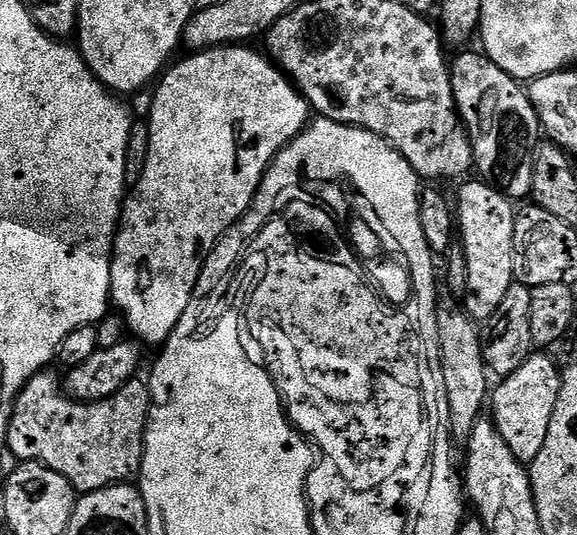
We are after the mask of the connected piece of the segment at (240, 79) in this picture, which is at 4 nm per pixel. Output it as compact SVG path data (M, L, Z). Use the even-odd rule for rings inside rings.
M247 44L223 45L217 49L192 53L185 61L178 62L179 60L177 60L159 78L158 84L155 86L157 89L156 98L152 101L152 114L146 117L149 127L149 151L146 155L146 163L142 175L134 182L130 192L124 198L120 211L120 223L116 231L116 242L112 248L111 304L115 308L117 305L116 309L120 317L123 318L127 332L137 342L143 343L145 346L148 344L160 347L171 338L174 327L178 327L178 319L182 319L182 315L186 315L186 307L190 307L190 299L194 295L198 275L202 271L204 261L212 254L213 247L224 238L224 234L237 221L241 220L252 206L258 187L264 181L264 174L268 172L272 161L300 134L305 125L309 124L310 106L308 100L300 94L300 90L280 72L279 68L263 52L255 53L254 50L248 48L252 47Z

